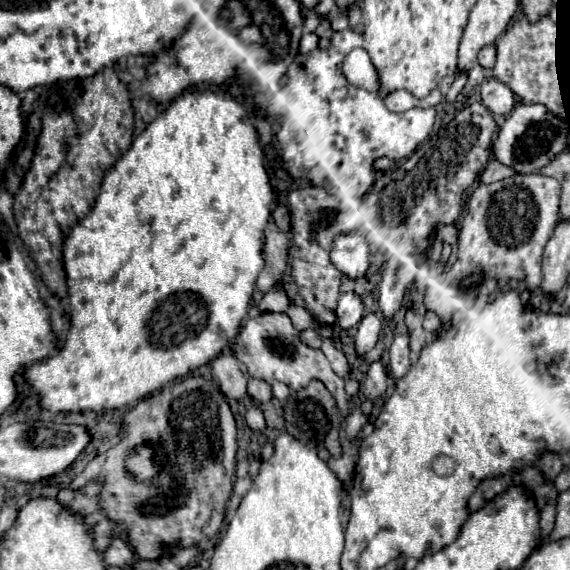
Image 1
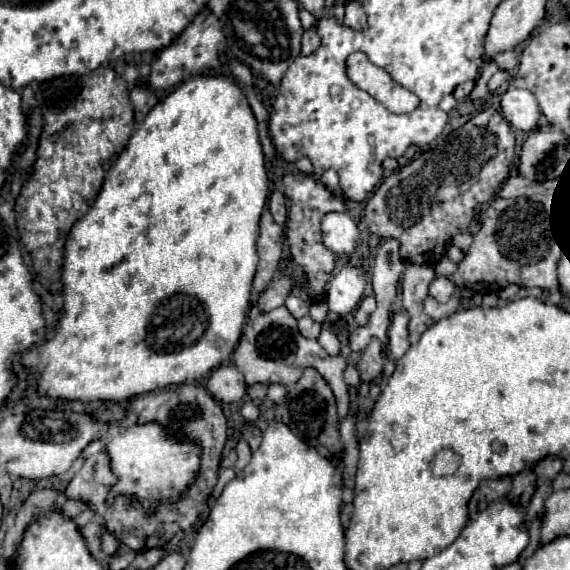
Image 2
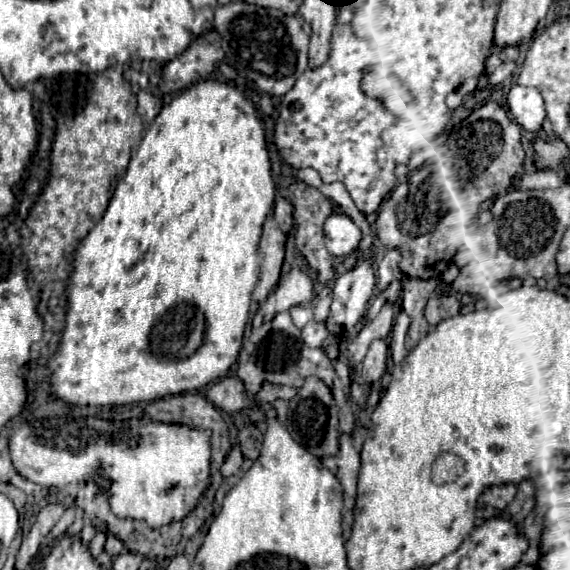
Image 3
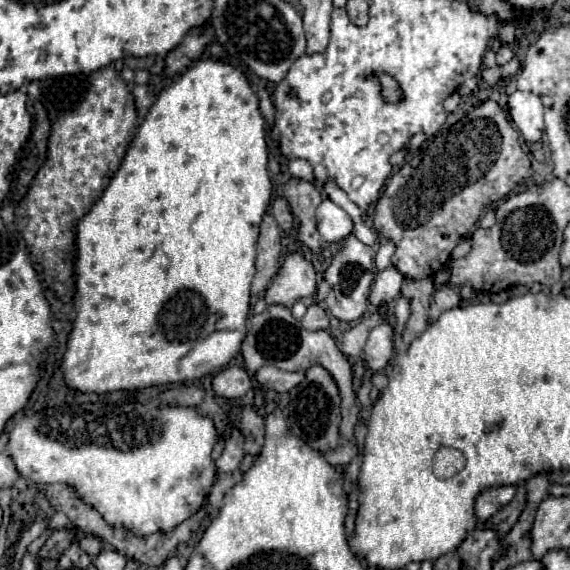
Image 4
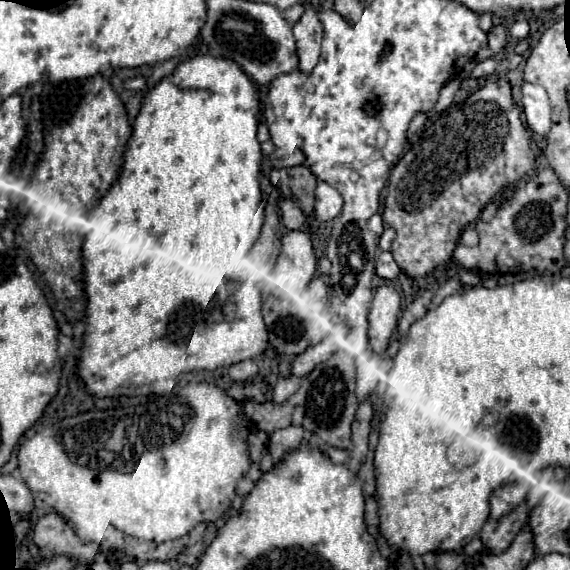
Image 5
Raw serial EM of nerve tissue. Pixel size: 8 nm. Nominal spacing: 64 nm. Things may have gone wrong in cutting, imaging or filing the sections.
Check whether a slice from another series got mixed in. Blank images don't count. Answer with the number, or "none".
none

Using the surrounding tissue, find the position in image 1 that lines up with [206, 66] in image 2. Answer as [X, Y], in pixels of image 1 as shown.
[207, 74]

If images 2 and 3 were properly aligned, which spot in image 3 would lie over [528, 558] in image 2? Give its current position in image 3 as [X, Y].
[533, 561]

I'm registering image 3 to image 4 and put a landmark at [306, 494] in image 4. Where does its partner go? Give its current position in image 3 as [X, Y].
[306, 500]

